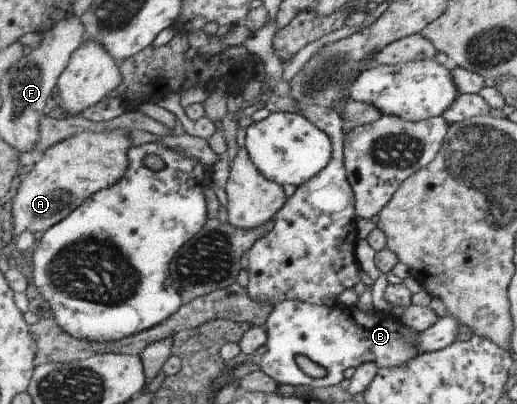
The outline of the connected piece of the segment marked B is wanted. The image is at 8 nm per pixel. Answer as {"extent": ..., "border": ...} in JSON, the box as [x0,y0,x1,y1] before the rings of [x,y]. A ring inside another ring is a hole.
{"extent":[262,300,421,387],"border":[[[286,300],[273,308],[267,328],[270,334],[268,351],[262,356],[262,370],[268,372],[276,381],[282,384],[297,386],[332,387],[340,385],[346,379],[346,371],[350,367],[362,367],[364,363],[376,363],[379,368],[397,368],[406,365],[411,359],[418,357],[421,351],[415,341],[418,333],[406,326],[402,318],[375,312],[367,314],[358,306],[316,305],[310,302]],[[298,355],[306,355],[317,365],[323,367],[327,374],[323,378],[314,378],[306,375],[298,363]]]}

